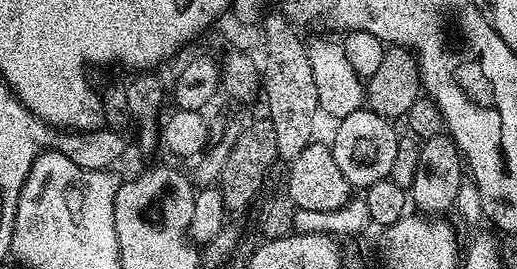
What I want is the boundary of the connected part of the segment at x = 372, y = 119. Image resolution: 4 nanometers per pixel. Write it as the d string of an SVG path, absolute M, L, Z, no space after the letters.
M369 107L354 110L337 122L338 130L334 133L330 150L344 179L348 179L355 190L365 191L372 183L380 183L389 178L400 138L399 131L390 125L393 124L387 118L376 115Z

